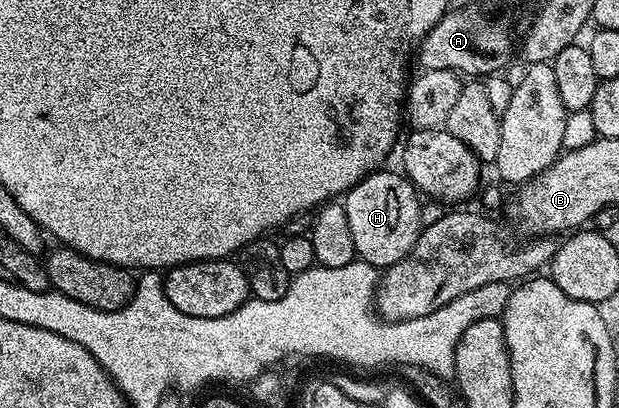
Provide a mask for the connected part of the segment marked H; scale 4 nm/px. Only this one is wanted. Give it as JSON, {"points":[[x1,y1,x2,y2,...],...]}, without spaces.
{"points":[[377,171,343,194,342,204,359,260,384,271,414,248,422,230,422,197,403,172]]}

